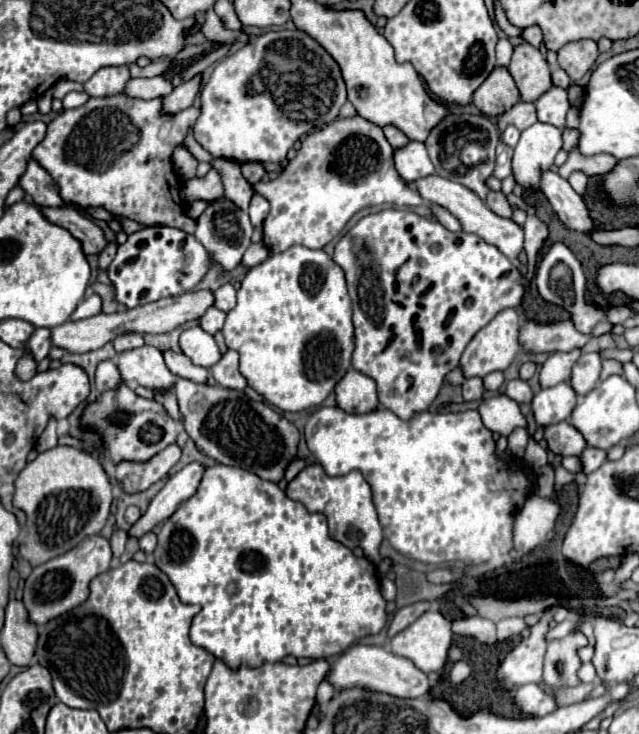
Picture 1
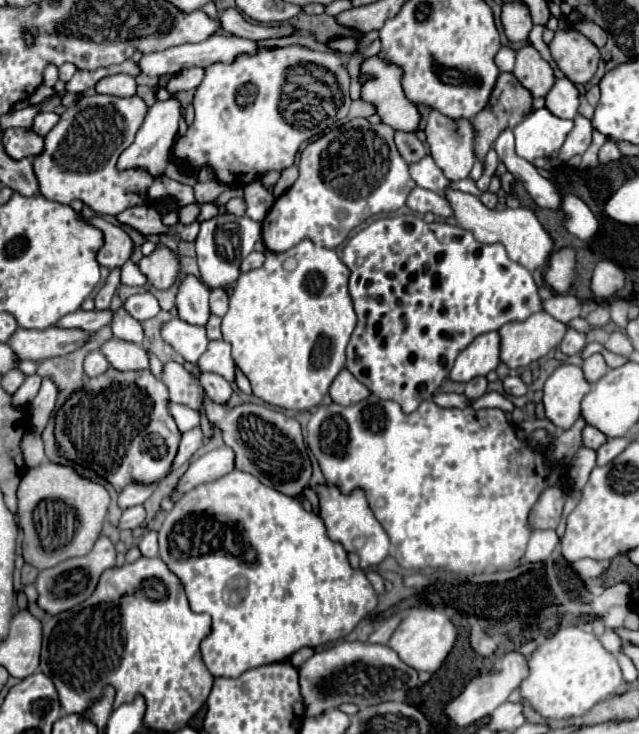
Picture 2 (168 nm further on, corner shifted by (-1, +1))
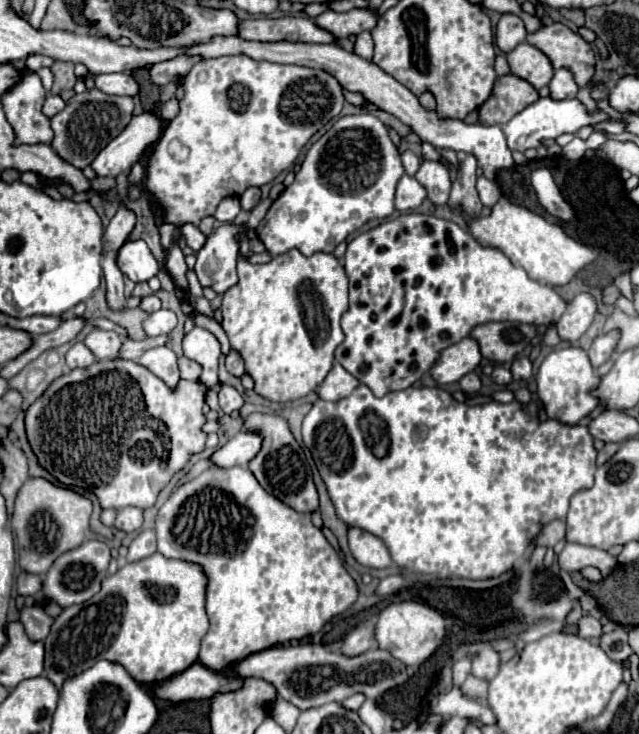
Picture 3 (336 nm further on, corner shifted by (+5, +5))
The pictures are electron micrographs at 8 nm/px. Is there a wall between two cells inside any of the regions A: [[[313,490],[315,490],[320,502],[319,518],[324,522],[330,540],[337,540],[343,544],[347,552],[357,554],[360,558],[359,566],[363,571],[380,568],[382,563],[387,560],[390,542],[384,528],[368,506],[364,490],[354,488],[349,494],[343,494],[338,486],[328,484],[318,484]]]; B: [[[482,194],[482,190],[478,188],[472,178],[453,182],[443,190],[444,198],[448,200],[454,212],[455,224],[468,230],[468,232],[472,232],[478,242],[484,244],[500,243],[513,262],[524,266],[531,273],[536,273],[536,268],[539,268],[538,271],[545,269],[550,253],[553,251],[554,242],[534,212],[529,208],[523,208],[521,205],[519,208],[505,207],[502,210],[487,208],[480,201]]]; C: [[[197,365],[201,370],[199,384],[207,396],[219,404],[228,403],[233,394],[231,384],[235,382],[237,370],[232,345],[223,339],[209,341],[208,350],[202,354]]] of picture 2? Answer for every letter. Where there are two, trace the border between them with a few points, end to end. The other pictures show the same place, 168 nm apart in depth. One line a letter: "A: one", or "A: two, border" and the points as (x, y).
A: one
B: two, border (450, 185), (455, 189), (479, 197)
C: two, border (201, 371), (217, 373), (230, 384)

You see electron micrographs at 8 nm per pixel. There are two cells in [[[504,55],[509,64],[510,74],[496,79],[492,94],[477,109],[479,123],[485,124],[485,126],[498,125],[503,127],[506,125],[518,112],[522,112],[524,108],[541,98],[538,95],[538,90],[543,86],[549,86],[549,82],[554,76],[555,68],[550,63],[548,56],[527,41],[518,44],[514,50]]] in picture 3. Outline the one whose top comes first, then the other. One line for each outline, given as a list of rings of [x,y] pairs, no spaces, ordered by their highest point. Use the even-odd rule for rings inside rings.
[[[524,41],[504,55],[511,74],[526,80],[536,90],[540,90],[543,86],[549,86],[555,68],[550,63],[548,56],[538,50],[536,46]]]
[[[513,74],[496,79],[492,94],[478,108],[479,123],[503,127],[518,112],[530,106],[541,97],[539,92],[526,80]]]

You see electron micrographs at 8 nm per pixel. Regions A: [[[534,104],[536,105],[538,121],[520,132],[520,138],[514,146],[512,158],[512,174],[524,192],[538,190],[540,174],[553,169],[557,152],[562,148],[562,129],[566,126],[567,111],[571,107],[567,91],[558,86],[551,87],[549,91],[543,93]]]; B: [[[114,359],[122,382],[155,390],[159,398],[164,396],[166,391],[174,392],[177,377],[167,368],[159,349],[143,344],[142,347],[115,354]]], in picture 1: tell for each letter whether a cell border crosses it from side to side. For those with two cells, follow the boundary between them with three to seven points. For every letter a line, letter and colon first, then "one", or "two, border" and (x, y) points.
A: two, border (538, 121), (549, 122), (561, 130)
B: one

